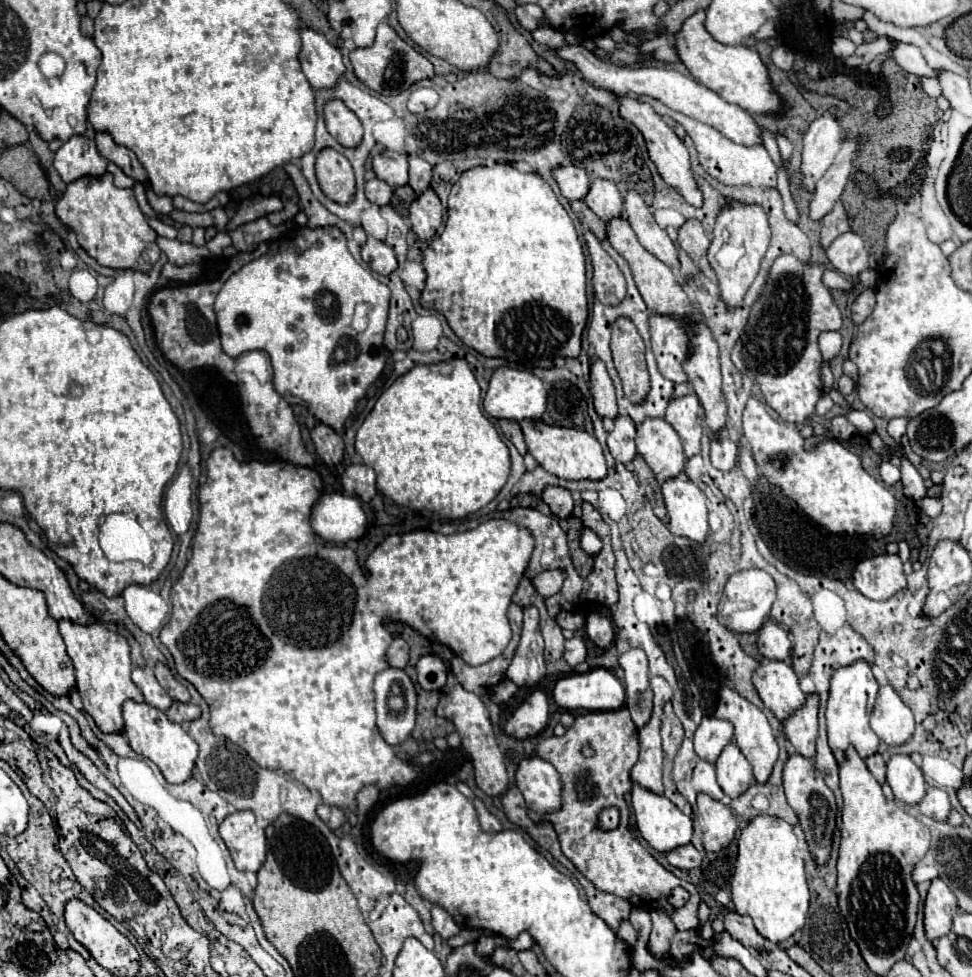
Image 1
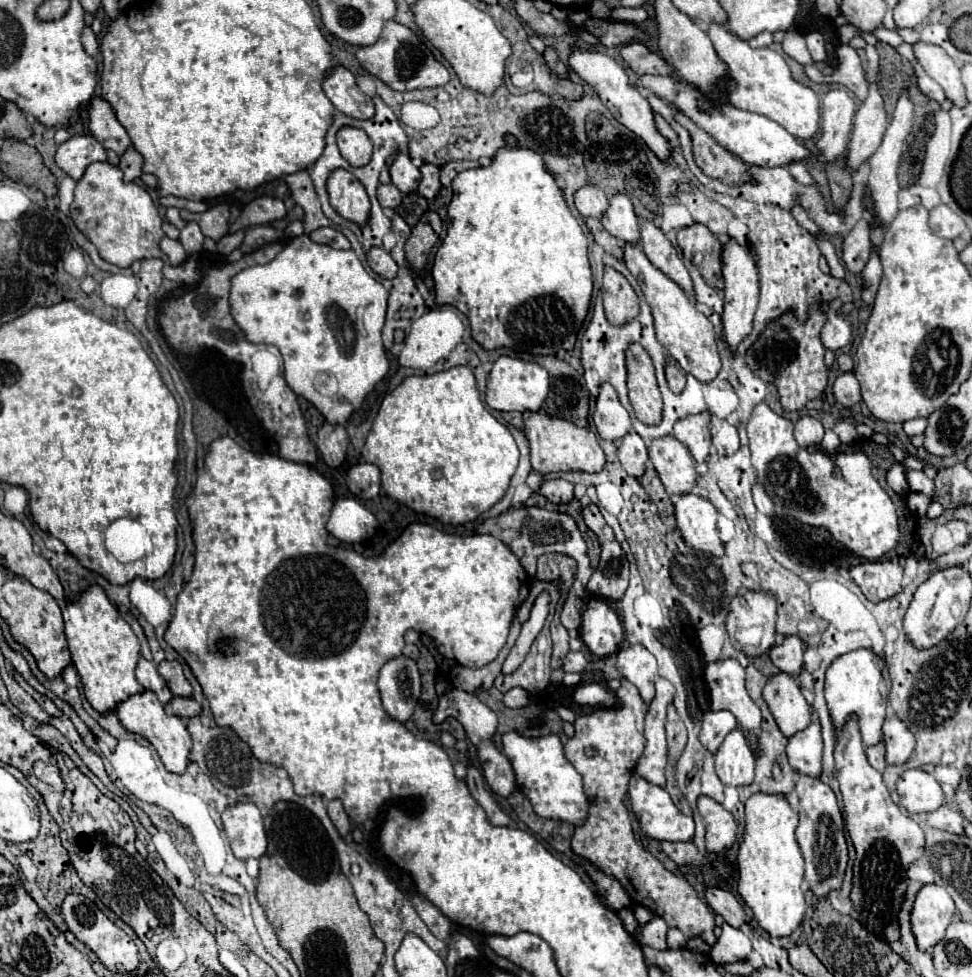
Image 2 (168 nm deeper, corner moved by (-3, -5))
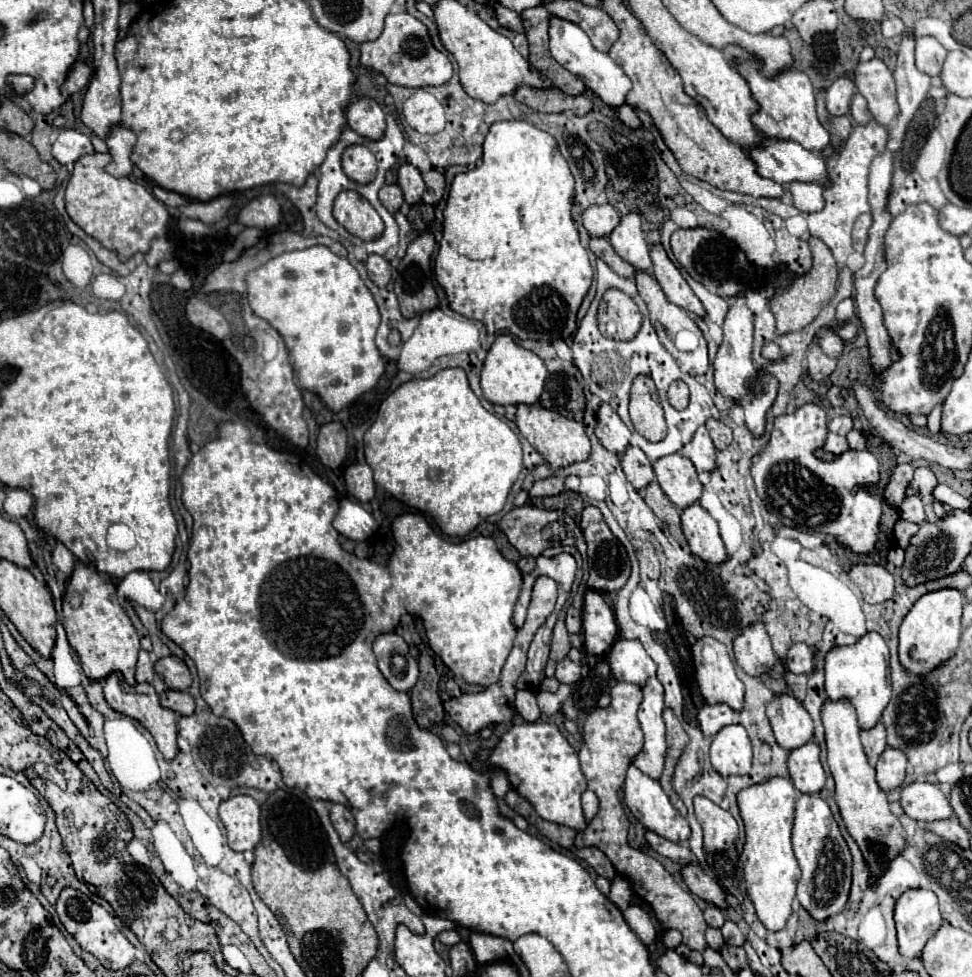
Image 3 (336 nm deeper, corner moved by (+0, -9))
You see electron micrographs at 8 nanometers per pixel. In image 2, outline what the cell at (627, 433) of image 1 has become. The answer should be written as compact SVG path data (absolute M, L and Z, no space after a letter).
M631 431L623 437L621 447L619 447L619 459L621 459L623 469L631 477L641 477L643 475L645 465L649 461L649 455L647 455L647 447L645 447L643 439L635 431Z

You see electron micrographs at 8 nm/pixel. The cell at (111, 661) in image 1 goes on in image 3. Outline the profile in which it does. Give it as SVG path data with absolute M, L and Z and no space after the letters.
M78 563L64 595L62 625L68 643L78 653L84 673L90 681L102 681L112 673L122 673L128 685L136 685L134 667L140 651L136 629L116 599L116 587L98 577L96 571Z

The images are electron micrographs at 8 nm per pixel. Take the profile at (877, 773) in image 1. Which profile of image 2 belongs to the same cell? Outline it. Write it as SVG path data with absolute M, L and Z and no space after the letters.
M879 741L877 745L873 745L873 747L867 747L867 759L869 759L869 763L877 769L877 771L883 771L885 769L885 743L883 741Z

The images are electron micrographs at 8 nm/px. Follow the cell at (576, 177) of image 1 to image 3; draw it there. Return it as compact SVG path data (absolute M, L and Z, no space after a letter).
M604 203L604 205L590 205L582 213L582 223L590 235L602 235L608 237L610 231L618 225L618 211Z

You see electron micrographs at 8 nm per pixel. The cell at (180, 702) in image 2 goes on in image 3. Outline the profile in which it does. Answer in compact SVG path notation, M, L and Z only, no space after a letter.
M166 691L160 697L162 707L176 711L178 715L192 715L194 713L194 699L186 691Z

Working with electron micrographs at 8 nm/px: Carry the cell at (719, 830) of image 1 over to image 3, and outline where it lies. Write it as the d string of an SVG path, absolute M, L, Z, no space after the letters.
M694 797L694 811L702 825L704 851L724 851L736 841L738 825L728 811L706 797Z

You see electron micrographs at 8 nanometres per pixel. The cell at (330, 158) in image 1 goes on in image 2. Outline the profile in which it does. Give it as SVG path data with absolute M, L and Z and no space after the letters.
M335 169L327 181L327 191L333 209L347 221L357 225L365 225L369 221L369 195L365 187L361 187L359 179L355 179L345 169Z

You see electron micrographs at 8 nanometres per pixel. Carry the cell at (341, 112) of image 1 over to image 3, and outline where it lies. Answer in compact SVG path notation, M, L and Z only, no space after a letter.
M350 145L342 155L344 173L356 183L368 183L374 179L376 157L366 145Z

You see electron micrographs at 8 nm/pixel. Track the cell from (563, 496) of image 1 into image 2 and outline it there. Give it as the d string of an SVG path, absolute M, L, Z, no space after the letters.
M549 479L541 483L541 495L553 503L569 503L573 499L573 483L563 479Z

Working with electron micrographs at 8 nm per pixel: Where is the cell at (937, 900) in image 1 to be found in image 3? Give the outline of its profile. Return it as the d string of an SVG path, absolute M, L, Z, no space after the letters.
M908 889L896 901L894 921L900 953L904 957L920 957L926 941L942 925L938 897L928 889Z

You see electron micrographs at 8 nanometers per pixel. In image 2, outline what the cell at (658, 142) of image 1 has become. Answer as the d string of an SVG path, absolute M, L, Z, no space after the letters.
M573 47L571 55L569 55L569 67L591 87L595 87L595 91L601 97L601 103L605 107L609 107L609 111L613 113L613 117L625 125L627 129L631 129L633 133L637 133L659 159L667 159L669 157L669 143L667 139L657 131L655 123L653 123L653 111L647 103L647 99L637 91L637 87L631 83L629 75L625 73L625 69L609 55L601 53L601 51L581 51L577 47Z

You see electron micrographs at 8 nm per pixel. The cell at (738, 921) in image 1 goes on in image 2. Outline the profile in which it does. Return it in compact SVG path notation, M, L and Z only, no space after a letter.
M705 887L705 899L711 905L715 913L721 913L723 919L733 927L745 925L745 911L743 905L737 901L737 897L731 891L719 889L719 887Z

